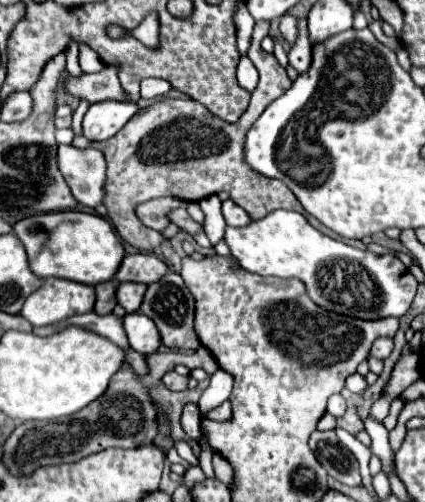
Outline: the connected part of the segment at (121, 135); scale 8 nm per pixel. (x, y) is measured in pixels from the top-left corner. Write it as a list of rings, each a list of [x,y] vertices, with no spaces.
[[[269,22],[255,24],[253,40],[251,40],[251,48],[247,56],[259,70],[259,84],[255,92],[251,94],[249,108],[237,120],[237,124],[235,122],[229,124],[213,116],[203,104],[191,98],[187,100],[165,98],[157,104],[151,104],[139,110],[113,138],[105,142],[89,142],[83,136],[73,138],[73,146],[77,148],[93,146],[105,154],[107,194],[105,194],[103,204],[109,210],[109,218],[117,234],[127,244],[143,252],[151,252],[167,240],[163,232],[149,230],[147,226],[143,226],[135,214],[135,208],[141,202],[147,202],[149,198],[169,196],[169,194],[185,198],[185,200],[201,200],[211,194],[229,192],[231,200],[239,204],[253,220],[265,218],[269,212],[283,208],[283,210],[293,210],[293,212],[303,214],[311,222],[311,226],[319,230],[325,228],[319,220],[315,220],[311,214],[303,210],[295,194],[281,180],[271,180],[253,172],[243,160],[243,142],[245,142],[245,132],[249,130],[249,124],[253,124],[261,116],[261,112],[273,100],[285,94],[285,90],[289,90],[291,86],[291,80],[287,78],[285,68],[279,66],[275,54],[269,54],[261,48],[261,40],[267,36],[267,32],[269,32]]]

